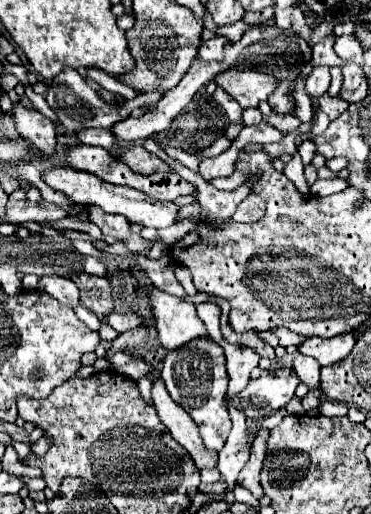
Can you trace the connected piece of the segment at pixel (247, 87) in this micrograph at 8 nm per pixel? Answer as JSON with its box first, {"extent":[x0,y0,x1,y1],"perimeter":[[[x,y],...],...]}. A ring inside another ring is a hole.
{"extent":[215,68,279,108],"perimeter":[[[229,68],[227,72],[221,72],[215,82],[225,88],[241,108],[257,108],[259,102],[267,100],[273,94],[273,88],[277,88],[279,80],[275,76],[261,74],[257,70],[237,70]]]}

